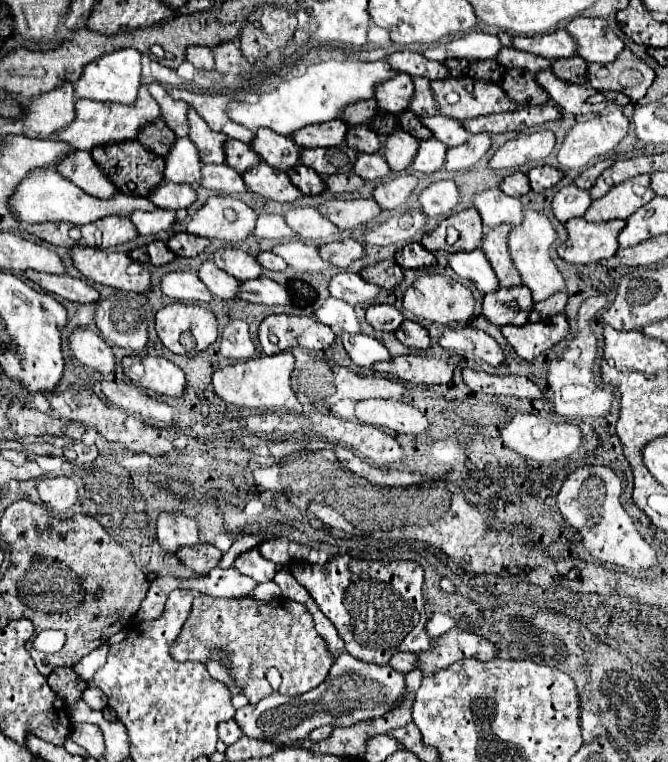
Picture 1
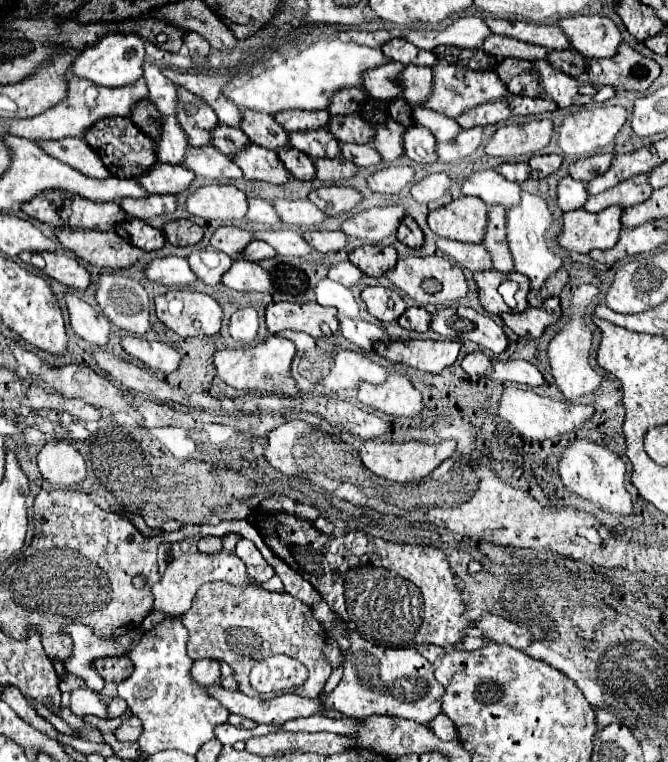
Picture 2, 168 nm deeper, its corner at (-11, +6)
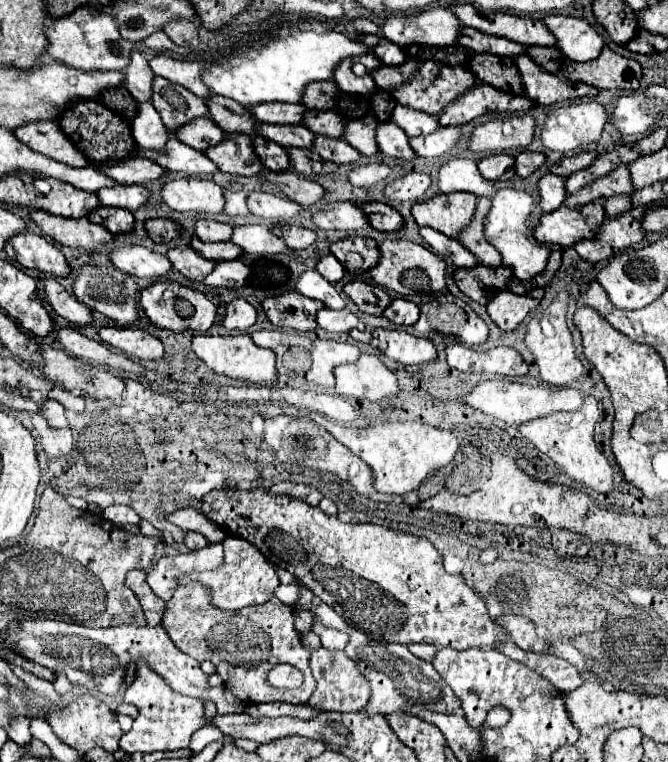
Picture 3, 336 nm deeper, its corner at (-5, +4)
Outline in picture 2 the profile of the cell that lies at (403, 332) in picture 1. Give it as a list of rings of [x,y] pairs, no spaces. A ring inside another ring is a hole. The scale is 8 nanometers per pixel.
[[[407,308],[403,312],[403,316],[399,318],[401,328],[405,330],[413,330],[413,332],[427,332],[431,326],[431,314],[425,308]]]

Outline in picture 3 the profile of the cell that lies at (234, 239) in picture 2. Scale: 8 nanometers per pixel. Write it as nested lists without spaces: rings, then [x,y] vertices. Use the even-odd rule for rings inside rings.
[[[197,220],[195,222],[195,234],[203,242],[225,242],[231,238],[233,228],[229,224],[213,222],[213,220]]]

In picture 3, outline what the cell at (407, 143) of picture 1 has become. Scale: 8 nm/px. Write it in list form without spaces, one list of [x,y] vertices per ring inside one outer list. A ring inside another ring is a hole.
[[[363,116],[359,120],[349,120],[345,124],[343,140],[357,148],[363,156],[377,154],[377,142],[375,142],[375,128],[377,120],[373,116]]]

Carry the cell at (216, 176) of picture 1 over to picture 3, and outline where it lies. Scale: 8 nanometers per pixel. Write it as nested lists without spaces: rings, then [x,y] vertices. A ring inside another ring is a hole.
[[[169,138],[167,146],[163,150],[143,150],[139,148],[139,156],[155,160],[159,166],[175,172],[183,172],[187,176],[205,176],[213,174],[217,166],[205,156],[205,152],[193,150],[183,142],[177,142],[177,138]]]

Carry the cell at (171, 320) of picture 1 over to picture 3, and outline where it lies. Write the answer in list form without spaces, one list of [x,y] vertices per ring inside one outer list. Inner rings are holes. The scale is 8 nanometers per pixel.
[[[153,282],[147,288],[141,290],[141,308],[145,310],[147,318],[151,320],[151,324],[155,324],[157,328],[165,328],[165,330],[173,330],[173,332],[183,332],[183,330],[191,330],[197,334],[205,334],[215,320],[215,306],[211,304],[211,300],[199,292],[193,290],[189,286],[183,286],[179,282]]]

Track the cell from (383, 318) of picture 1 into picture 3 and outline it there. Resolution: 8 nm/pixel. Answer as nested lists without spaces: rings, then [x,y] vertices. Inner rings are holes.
[[[361,280],[347,282],[343,292],[357,304],[357,308],[365,314],[381,316],[383,310],[391,304],[391,296],[377,284],[367,284]]]

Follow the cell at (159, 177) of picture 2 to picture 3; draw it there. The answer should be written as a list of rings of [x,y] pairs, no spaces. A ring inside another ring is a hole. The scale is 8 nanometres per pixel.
[[[135,156],[131,158],[131,162],[119,162],[119,166],[101,166],[101,172],[105,172],[119,184],[143,184],[149,180],[157,180],[165,170],[153,160]]]

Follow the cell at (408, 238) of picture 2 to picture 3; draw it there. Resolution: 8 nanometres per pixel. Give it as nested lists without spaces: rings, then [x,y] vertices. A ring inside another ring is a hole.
[[[365,202],[365,204],[357,204],[359,208],[363,208],[363,212],[367,214],[367,220],[373,228],[383,230],[383,232],[393,232],[399,230],[403,226],[403,218],[401,214],[391,208],[389,204],[383,202]]]

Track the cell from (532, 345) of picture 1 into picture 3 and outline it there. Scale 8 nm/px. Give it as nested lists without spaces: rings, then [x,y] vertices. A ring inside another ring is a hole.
[[[505,290],[503,294],[495,294],[495,298],[491,298],[491,302],[487,304],[487,314],[491,316],[491,320],[503,330],[515,330],[523,318],[539,306],[539,298],[535,298],[533,294],[523,294],[517,296],[509,290]]]

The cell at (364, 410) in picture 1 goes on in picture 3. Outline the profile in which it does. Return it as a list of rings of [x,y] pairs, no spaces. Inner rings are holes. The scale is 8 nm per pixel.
[[[361,354],[359,360],[337,366],[333,374],[337,382],[335,390],[341,396],[379,402],[399,394],[395,374],[379,360],[377,354]]]

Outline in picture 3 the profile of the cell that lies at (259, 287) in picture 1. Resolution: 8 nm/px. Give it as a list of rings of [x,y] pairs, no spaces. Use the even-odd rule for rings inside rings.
[[[223,260],[215,264],[215,270],[207,274],[203,284],[239,288],[247,282],[247,276],[249,276],[249,270],[241,260]]]

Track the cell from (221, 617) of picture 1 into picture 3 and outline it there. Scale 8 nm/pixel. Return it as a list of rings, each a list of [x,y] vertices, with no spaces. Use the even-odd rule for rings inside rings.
[[[187,584],[179,586],[167,602],[161,624],[181,652],[199,662],[213,662],[227,688],[243,700],[243,704],[277,700],[301,704],[307,702],[315,690],[315,680],[309,668],[309,652],[301,646],[301,638],[293,626],[293,608],[285,606],[277,598],[241,610],[219,610],[211,604],[209,592],[201,584]],[[277,664],[291,664],[301,670],[303,684],[295,690],[279,690],[269,686],[267,680],[257,680],[257,676],[267,676],[267,672]]]

